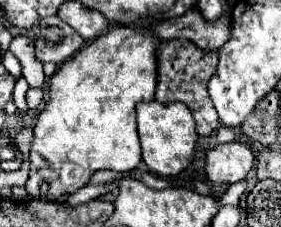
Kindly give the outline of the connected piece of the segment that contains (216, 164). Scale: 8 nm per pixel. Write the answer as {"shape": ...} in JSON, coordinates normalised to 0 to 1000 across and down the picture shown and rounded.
{"shape":[[[815,626],[779,634],[737,670],[730,758],[758,811],[829,811],[872,793],[886,749],[900,740],[907,678],[886,634]]]}

